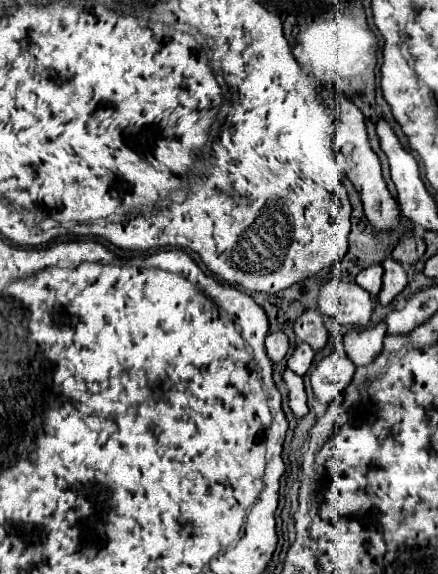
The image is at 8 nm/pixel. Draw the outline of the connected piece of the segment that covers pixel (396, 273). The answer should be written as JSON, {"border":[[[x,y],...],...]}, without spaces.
{"border":[[[390,256],[382,262],[382,268],[384,268],[384,284],[378,294],[378,302],[382,306],[388,306],[406,288],[408,278],[406,278],[404,268],[396,260],[392,260]]]}

